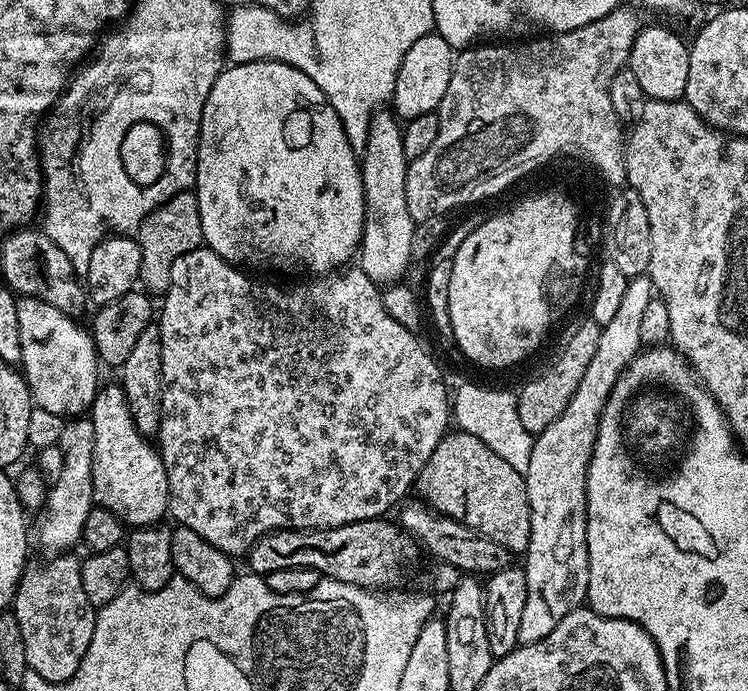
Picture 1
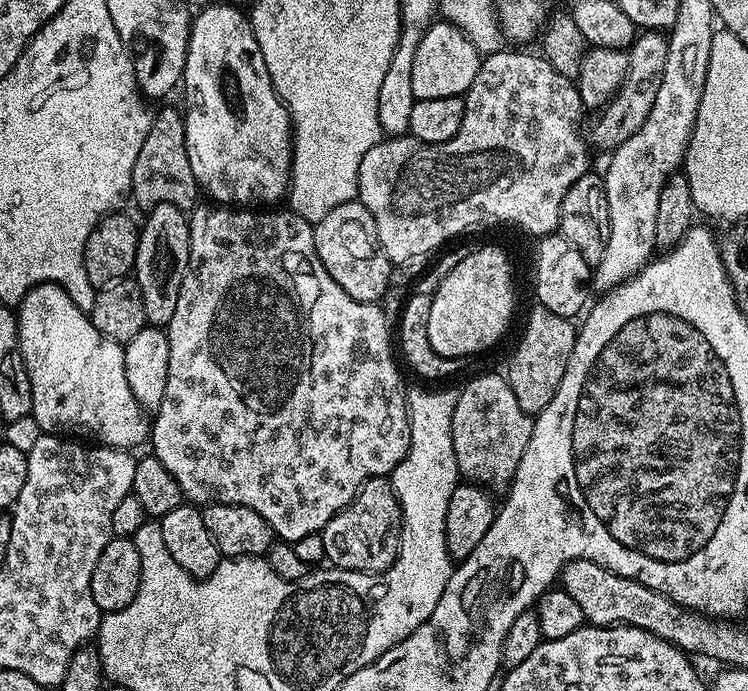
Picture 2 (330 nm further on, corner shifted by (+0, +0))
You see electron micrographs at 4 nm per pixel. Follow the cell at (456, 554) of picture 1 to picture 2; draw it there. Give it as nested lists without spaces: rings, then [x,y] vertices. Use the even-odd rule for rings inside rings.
[[[387,476],[370,478],[341,512],[326,522],[320,533],[326,546],[325,561],[333,568],[351,572],[385,572],[400,554],[402,513],[396,491]]]

